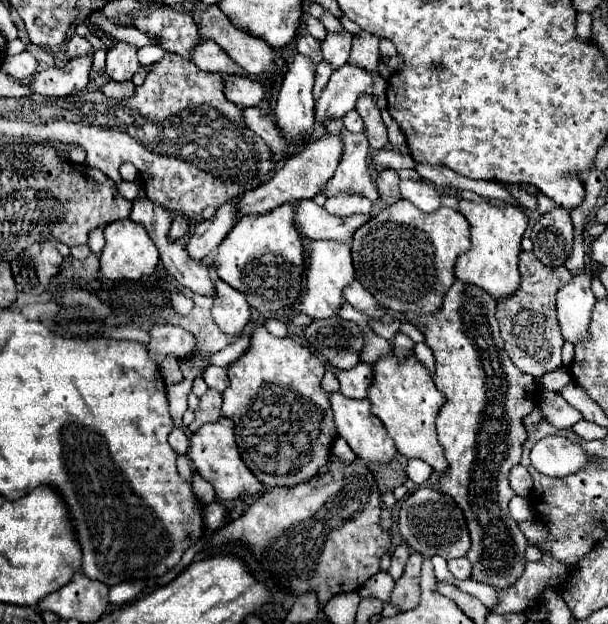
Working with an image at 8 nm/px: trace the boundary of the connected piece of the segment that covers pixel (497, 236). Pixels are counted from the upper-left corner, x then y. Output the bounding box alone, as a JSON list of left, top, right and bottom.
[455,201,529,299]

